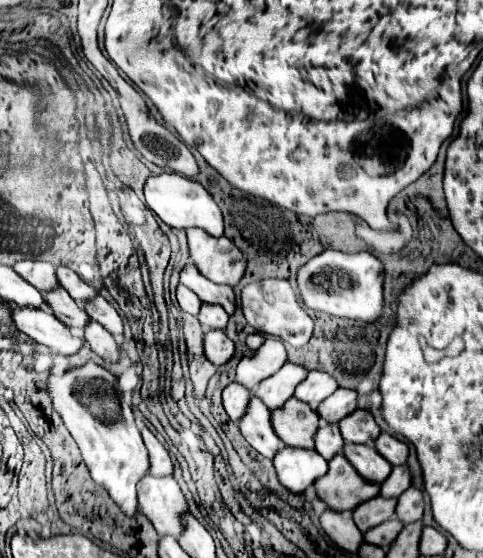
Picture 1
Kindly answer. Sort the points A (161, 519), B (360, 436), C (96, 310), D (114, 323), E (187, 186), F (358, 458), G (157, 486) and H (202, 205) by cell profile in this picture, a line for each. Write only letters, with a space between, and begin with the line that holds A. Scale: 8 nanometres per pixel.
A G
B
C D
E H
F

